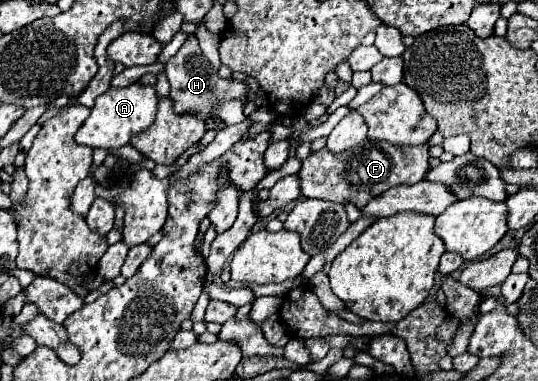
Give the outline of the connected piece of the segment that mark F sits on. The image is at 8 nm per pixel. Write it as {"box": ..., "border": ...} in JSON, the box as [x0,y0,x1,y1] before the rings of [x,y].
{"box":[298,139,428,209],"border":[[[364,139],[348,151],[332,153],[326,147],[310,153],[298,171],[302,195],[308,199],[324,199],[334,203],[352,203],[358,209],[366,207],[364,191],[368,197],[386,193],[392,185],[414,185],[424,179],[428,171],[428,145],[392,145],[388,141]]]}

